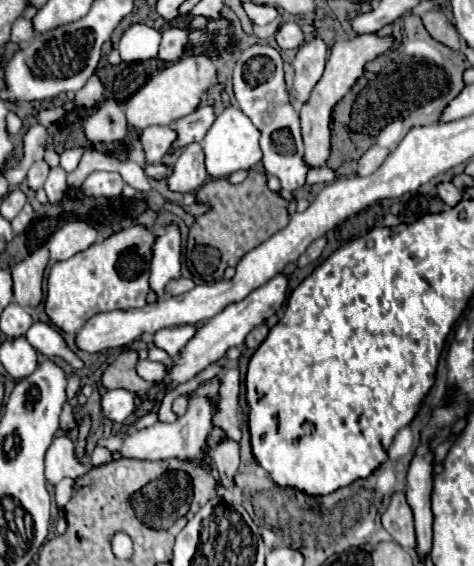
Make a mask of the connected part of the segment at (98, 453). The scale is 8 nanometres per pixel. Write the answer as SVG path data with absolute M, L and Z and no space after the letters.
M96 446L91 454L91 462L94 466L100 466L112 460L112 453L103 447Z

